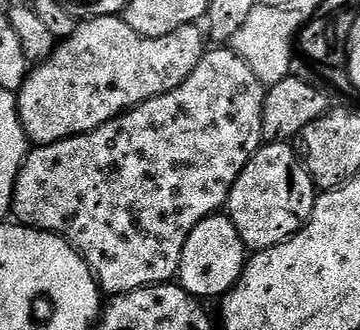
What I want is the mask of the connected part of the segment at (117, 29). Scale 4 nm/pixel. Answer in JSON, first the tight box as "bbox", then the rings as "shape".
{"bbox":[17,16,204,146],"shape":[[[100,16],[79,21],[72,36],[61,39],[46,61],[37,63],[27,73],[22,89],[17,91],[18,115],[27,139],[34,146],[47,146],[77,134],[91,134],[106,122],[111,122],[133,106],[144,104],[172,88],[176,88],[196,68],[203,56],[204,30],[195,24],[176,28],[168,36],[142,38],[120,16]]]}

